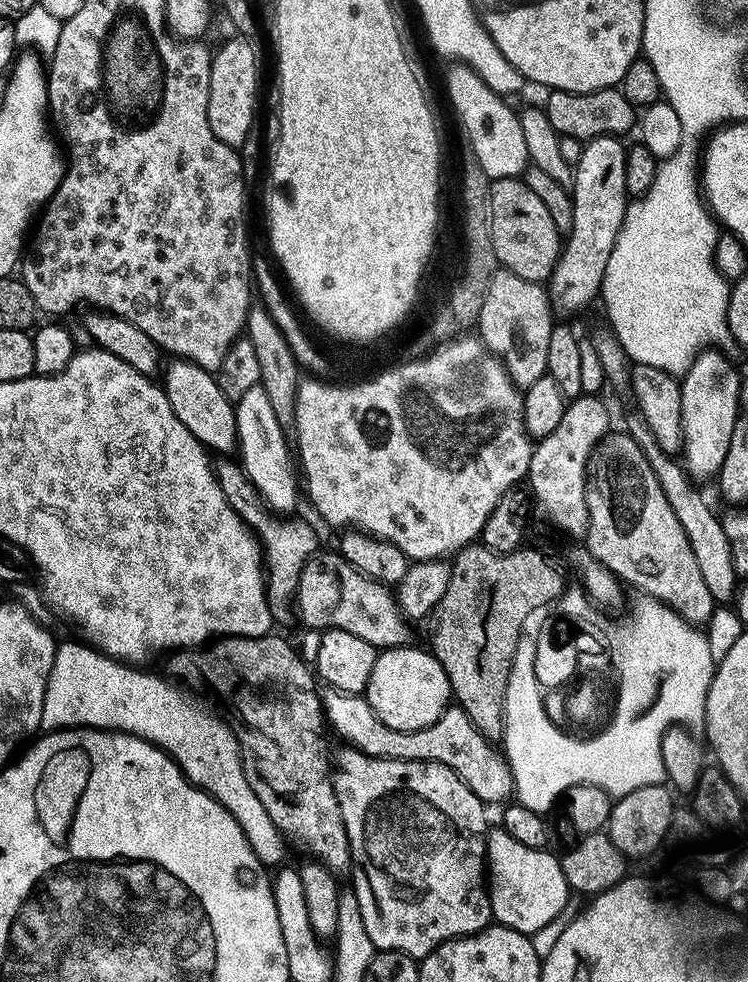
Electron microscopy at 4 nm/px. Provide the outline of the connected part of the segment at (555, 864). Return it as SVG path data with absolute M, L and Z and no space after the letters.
M503 826L489 831L486 837L486 880L495 923L531 934L565 915L570 889L559 859L550 853L522 846L522 842L518 842L518 838L511 836Z

